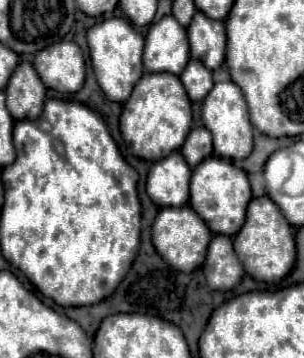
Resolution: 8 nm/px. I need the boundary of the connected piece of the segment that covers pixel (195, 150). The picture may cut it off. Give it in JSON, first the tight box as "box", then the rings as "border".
{"box":[181,127,213,167],"border":[[[205,127],[191,129],[185,145],[181,147],[181,153],[185,155],[189,167],[197,167],[205,157],[213,155],[213,145],[211,145],[209,131]]]}

